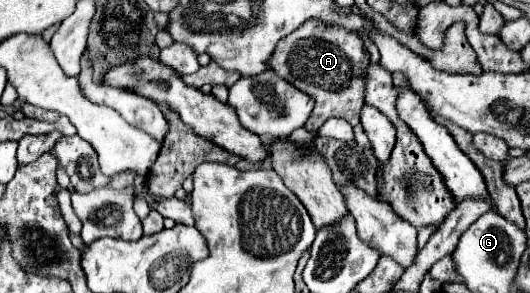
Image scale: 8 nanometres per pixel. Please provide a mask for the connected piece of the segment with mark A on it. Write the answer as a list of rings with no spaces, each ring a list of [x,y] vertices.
[[[306,20],[298,30],[278,42],[270,58],[270,66],[280,78],[314,98],[314,110],[304,126],[308,132],[316,132],[328,118],[338,116],[352,124],[356,136],[354,140],[360,146],[370,146],[360,126],[360,108],[364,104],[364,74],[368,64],[370,54],[358,34],[324,24],[322,20]]]

